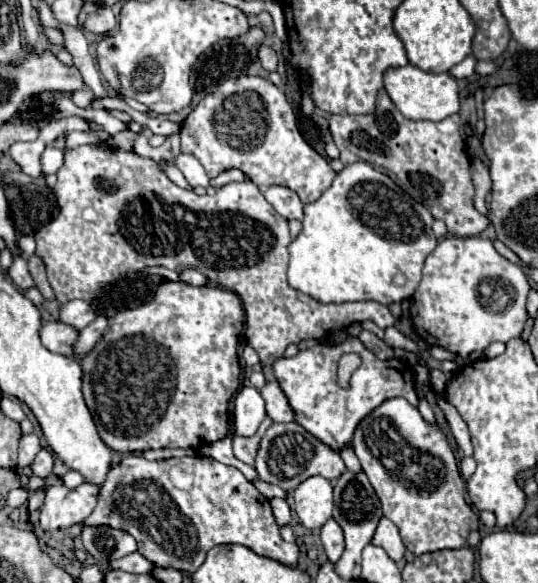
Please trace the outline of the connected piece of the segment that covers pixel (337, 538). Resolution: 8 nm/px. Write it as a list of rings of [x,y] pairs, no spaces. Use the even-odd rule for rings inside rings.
[[[329,519],[329,521],[321,527],[321,543],[323,543],[323,549],[325,549],[327,557],[329,557],[329,561],[335,563],[335,561],[341,557],[343,549],[345,549],[343,531],[341,531],[341,527],[337,525],[335,519]]]

